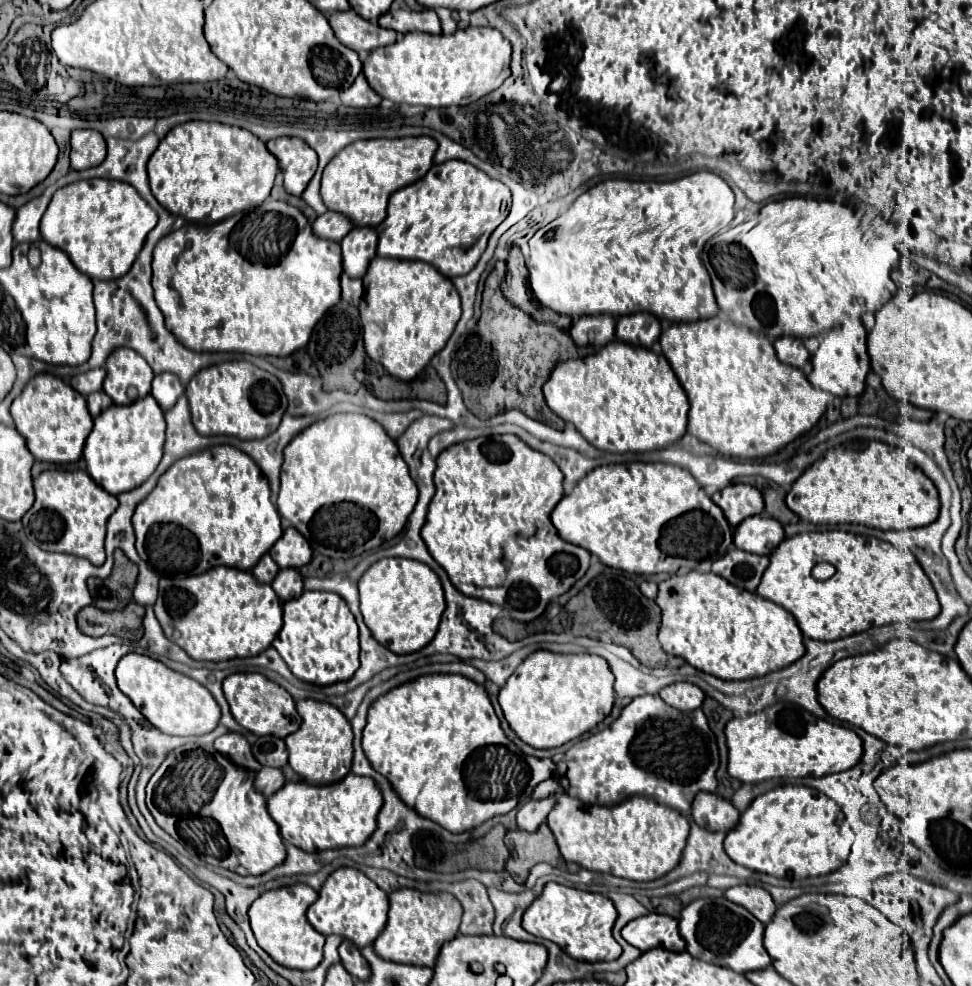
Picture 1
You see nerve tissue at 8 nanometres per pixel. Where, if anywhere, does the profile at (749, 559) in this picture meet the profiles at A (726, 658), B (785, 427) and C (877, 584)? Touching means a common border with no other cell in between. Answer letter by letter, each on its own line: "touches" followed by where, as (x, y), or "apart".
A: touches (730, 582)
B: apart
C: touches (763, 573)

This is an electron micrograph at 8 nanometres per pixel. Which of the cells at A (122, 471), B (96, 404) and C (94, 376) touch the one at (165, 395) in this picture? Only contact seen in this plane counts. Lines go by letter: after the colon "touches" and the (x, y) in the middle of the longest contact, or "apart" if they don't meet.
A: touches (157, 402)
B: apart
C: apart

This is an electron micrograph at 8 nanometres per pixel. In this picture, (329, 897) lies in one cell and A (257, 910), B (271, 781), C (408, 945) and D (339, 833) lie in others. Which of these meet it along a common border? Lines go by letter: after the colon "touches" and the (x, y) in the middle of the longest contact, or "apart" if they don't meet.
A: touches (309, 921)
B: apart
C: touches (386, 918)
D: apart

